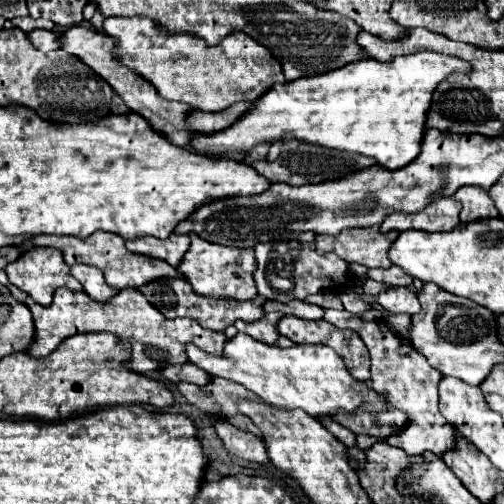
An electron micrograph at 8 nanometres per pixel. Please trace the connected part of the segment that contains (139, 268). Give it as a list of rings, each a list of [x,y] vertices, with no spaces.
[[[92,233],[88,239],[78,239],[78,237],[58,237],[58,235],[38,235],[34,237],[34,245],[36,247],[56,247],[62,251],[64,255],[64,261],[72,267],[72,265],[78,265],[78,263],[84,263],[84,265],[92,265],[92,267],[98,267],[106,281],[122,291],[122,289],[138,289],[146,283],[152,283],[160,277],[176,277],[180,279],[182,273],[168,265],[166,261],[162,259],[154,259],[154,257],[146,257],[146,255],[138,255],[138,253],[132,253],[126,249],[124,245],[124,239],[114,235],[114,233]]]

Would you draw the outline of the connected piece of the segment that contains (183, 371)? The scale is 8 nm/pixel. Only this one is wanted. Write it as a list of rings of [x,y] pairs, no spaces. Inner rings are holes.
[[[186,363],[184,367],[170,367],[170,381],[176,381],[182,379],[182,381],[188,381],[188,383],[194,383],[198,387],[204,387],[210,383],[210,375],[206,371],[202,371],[200,367],[192,365],[192,363]]]

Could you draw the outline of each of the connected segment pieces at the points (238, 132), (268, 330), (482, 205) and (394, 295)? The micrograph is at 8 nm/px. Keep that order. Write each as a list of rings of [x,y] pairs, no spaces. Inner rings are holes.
[[[428,51],[402,55],[396,57],[396,61],[388,61],[388,63],[376,59],[360,59],[346,65],[346,69],[336,69],[334,73],[324,73],[322,77],[302,77],[292,83],[274,85],[268,93],[262,95],[262,99],[256,101],[256,107],[248,111],[244,117],[240,117],[232,127],[210,135],[204,133],[196,135],[192,139],[192,145],[198,151],[222,153],[222,151],[252,151],[252,147],[258,143],[300,139],[300,141],[310,141],[314,145],[326,145],[328,149],[362,153],[374,157],[378,165],[384,165],[388,169],[402,169],[420,155],[420,145],[426,133],[426,117],[432,103],[432,93],[448,75],[470,73],[470,71],[472,67],[464,59],[442,55],[442,53],[428,53]]]
[[[266,313],[262,319],[254,321],[254,323],[246,323],[244,333],[254,337],[256,341],[274,345],[278,339],[278,331],[276,331],[276,323],[282,319],[282,313]]]
[[[462,187],[462,189],[458,189],[458,193],[454,193],[454,199],[458,199],[462,203],[462,211],[460,211],[462,223],[498,217],[498,209],[494,207],[494,201],[490,199],[488,191],[484,191],[484,189]]]
[[[392,287],[378,295],[378,303],[390,313],[408,313],[416,315],[420,311],[418,297],[410,293],[406,287]]]

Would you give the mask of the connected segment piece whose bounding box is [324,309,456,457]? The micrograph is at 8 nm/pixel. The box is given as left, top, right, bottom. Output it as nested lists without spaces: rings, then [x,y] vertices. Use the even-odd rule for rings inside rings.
[[[326,309],[324,319],[338,329],[352,329],[356,331],[362,341],[366,343],[372,359],[372,389],[386,395],[392,407],[402,409],[410,417],[410,425],[402,429],[402,433],[390,437],[388,445],[404,449],[408,455],[422,455],[424,451],[430,451],[438,457],[442,457],[446,451],[452,451],[456,447],[456,429],[442,417],[438,411],[438,383],[444,377],[436,369],[432,369],[422,353],[418,353],[410,341],[400,339],[384,321],[364,321],[360,317],[354,317],[348,311],[334,311]]]

